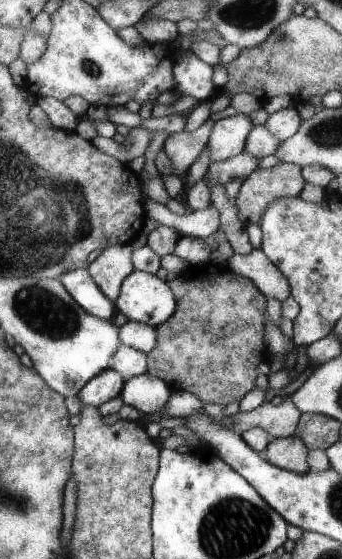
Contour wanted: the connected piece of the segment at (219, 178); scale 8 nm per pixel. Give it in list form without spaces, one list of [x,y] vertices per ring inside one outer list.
[[[241,152],[225,161],[213,162],[202,180],[209,189],[219,184],[226,186],[233,180],[245,181],[257,169],[257,160],[256,157]]]

